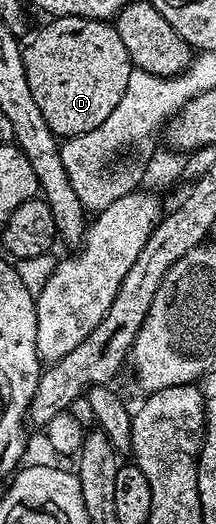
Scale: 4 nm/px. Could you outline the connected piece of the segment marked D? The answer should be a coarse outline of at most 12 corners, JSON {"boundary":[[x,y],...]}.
{"boundary":[[55,16],[23,48],[57,138],[88,133],[134,70],[108,21]]}

